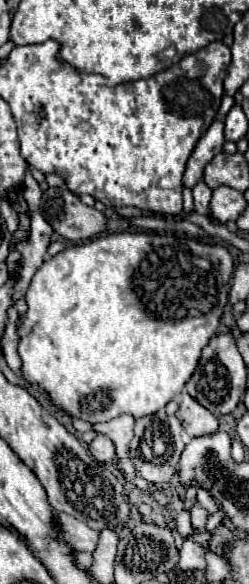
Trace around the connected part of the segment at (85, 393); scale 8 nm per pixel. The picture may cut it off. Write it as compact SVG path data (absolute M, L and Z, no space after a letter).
M119 232L119 234L107 234L99 236L93 240L87 240L83 244L75 244L57 256L45 260L35 276L31 278L31 284L25 292L25 304L27 310L21 316L21 324L17 328L19 334L19 358L21 358L21 374L31 386L39 386L51 402L71 414L73 418L87 420L91 424L99 422L109 422L111 418L117 418L121 414L131 414L133 418L143 418L159 412L161 408L167 406L183 388L185 382L191 378L199 354L203 346L215 336L219 328L219 320L223 314L223 306L227 304L229 296L229 284L231 284L231 274L233 274L233 260L227 252L225 246L221 244L199 244L195 240L187 238L177 238L177 236L159 236L159 234L145 234L145 232Z

